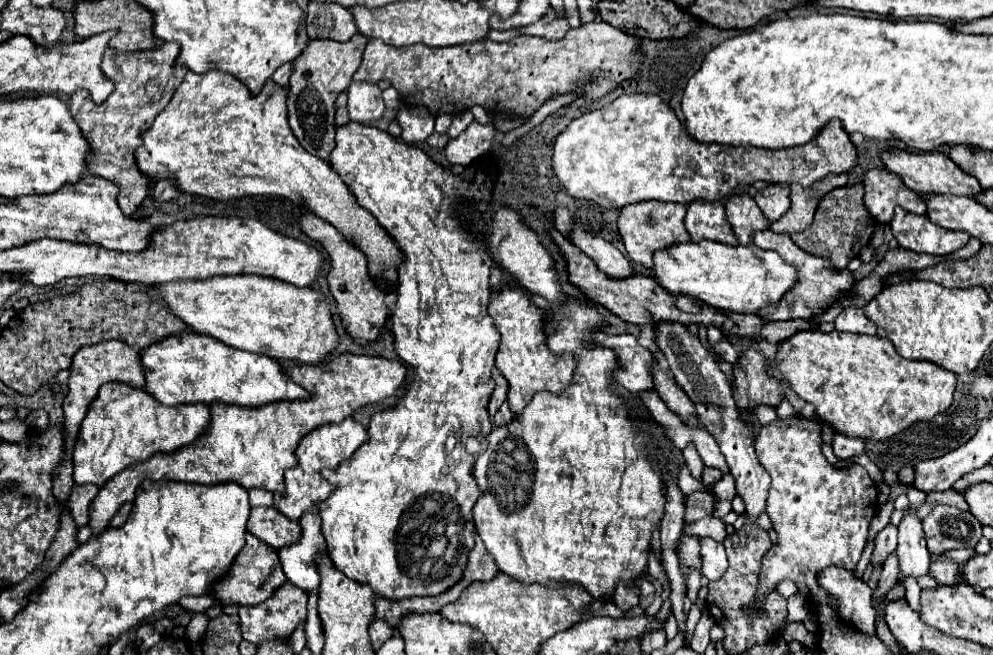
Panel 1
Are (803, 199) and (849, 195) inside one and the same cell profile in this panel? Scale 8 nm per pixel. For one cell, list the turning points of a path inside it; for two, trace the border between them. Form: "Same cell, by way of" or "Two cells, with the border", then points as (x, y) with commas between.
Two cells, with the border (791, 235), (803, 232), (812, 225), (818, 204), (828, 192), (847, 185)

